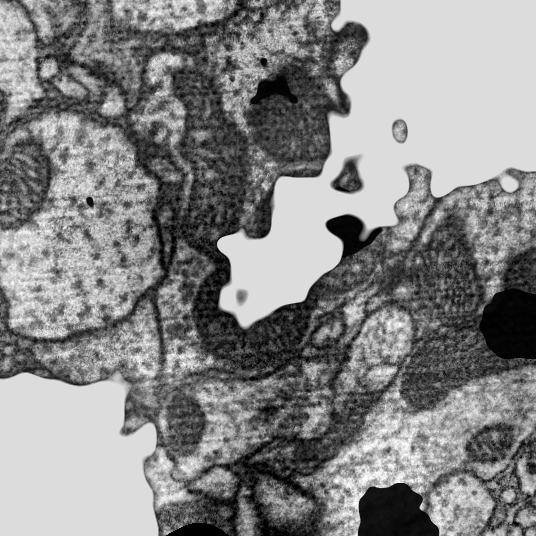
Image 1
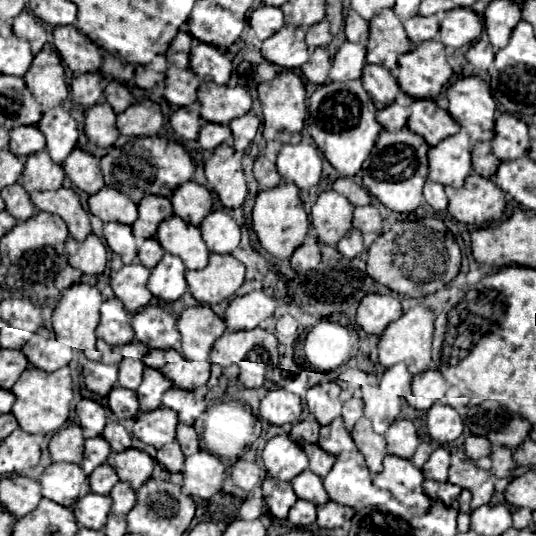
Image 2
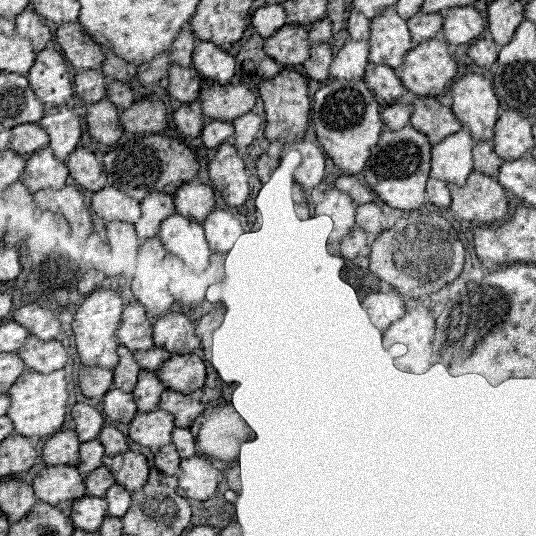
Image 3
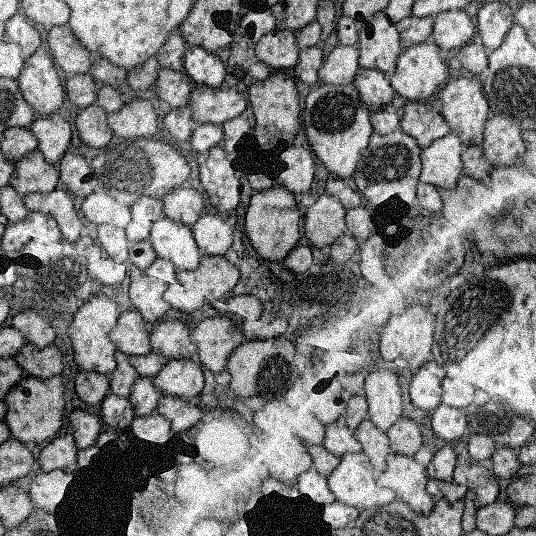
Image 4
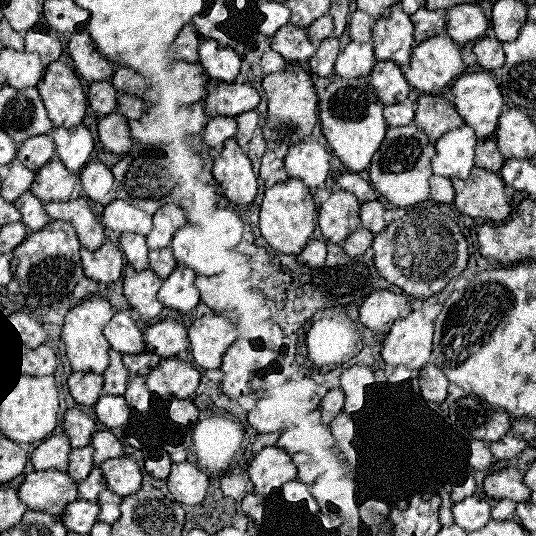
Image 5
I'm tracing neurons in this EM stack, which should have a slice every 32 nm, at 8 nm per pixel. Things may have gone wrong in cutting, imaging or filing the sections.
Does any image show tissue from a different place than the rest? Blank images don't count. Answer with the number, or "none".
1

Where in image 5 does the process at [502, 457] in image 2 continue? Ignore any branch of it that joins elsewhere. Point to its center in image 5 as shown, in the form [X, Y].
[480, 458]

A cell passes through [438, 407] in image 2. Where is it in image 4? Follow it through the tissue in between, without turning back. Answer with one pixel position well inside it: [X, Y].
[449, 424]

